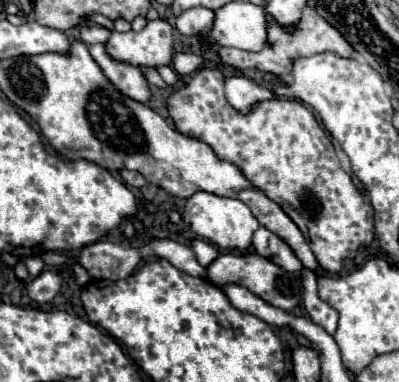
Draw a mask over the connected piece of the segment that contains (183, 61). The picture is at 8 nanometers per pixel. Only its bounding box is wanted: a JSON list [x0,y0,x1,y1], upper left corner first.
[175,54,201,74]

